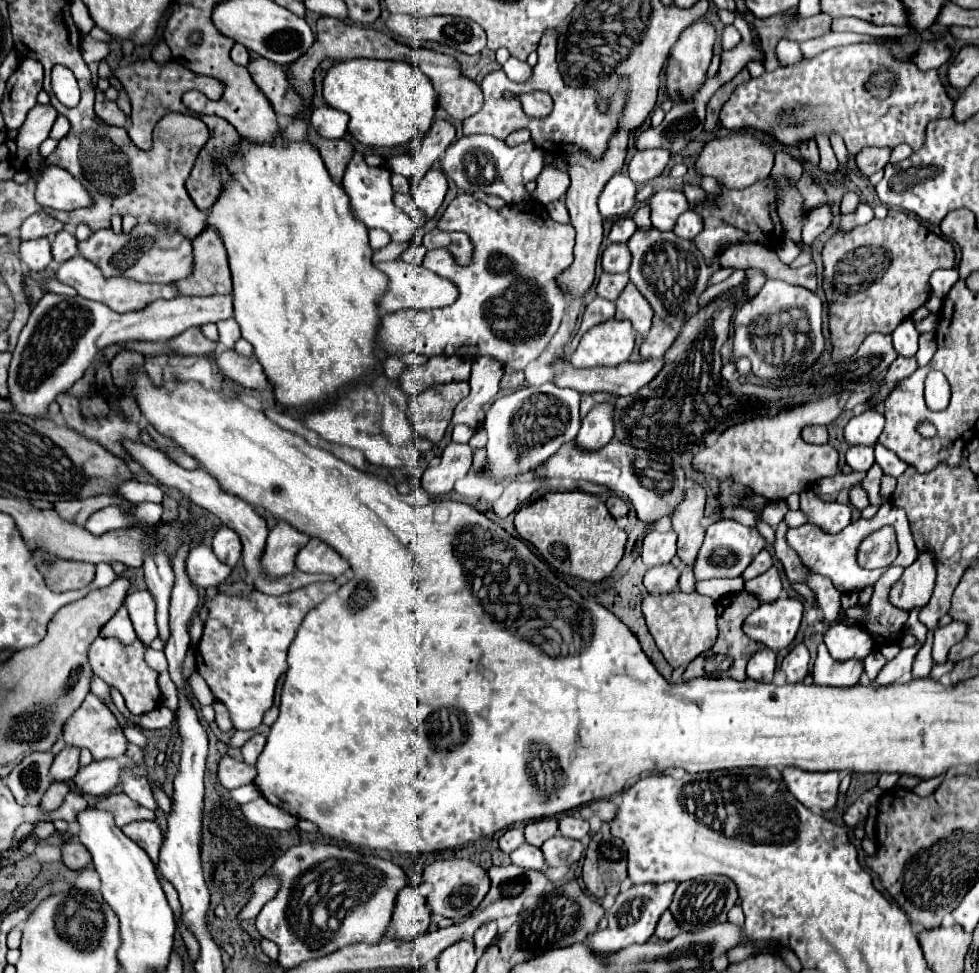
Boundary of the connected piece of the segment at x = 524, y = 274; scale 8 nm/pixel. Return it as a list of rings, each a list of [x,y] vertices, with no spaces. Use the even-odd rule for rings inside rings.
[[[460,193],[440,217],[438,229],[464,231],[470,235],[474,243],[474,263],[470,267],[460,267],[456,261],[452,261],[452,255],[446,249],[432,249],[424,257],[426,269],[434,271],[444,279],[450,279],[458,287],[456,301],[448,307],[416,309],[416,313],[400,309],[390,313],[392,315],[383,315],[381,310],[384,309],[380,309],[379,305],[382,319],[376,335],[376,349],[400,357],[406,353],[422,353],[426,357],[488,355],[500,361],[504,367],[508,367],[508,371],[522,371],[530,361],[538,359],[540,353],[548,347],[568,307],[568,293],[558,285],[558,275],[566,271],[574,261],[574,227],[570,223],[556,223],[548,215],[546,207],[542,203],[536,203],[534,199],[520,205],[504,205],[502,209],[492,209],[486,203],[474,199],[470,193]]]

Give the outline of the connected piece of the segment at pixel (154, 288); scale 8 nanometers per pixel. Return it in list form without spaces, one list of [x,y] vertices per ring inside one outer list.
[[[76,255],[76,257],[68,259],[68,261],[64,261],[64,263],[60,265],[60,269],[56,271],[56,277],[58,277],[62,283],[74,287],[74,289],[78,291],[78,295],[82,295],[84,299],[100,301],[100,303],[108,305],[108,307],[110,307],[112,311],[116,311],[116,313],[140,311],[140,309],[148,307],[150,303],[154,303],[156,299],[174,299],[174,297],[178,297],[178,289],[176,289],[176,285],[172,285],[172,283],[170,283],[170,285],[138,283],[138,281],[126,279],[126,277],[112,277],[112,279],[108,279],[108,277],[102,275],[102,271],[100,271],[94,263],[90,263],[90,261],[88,261],[86,257],[82,257],[82,255]]]

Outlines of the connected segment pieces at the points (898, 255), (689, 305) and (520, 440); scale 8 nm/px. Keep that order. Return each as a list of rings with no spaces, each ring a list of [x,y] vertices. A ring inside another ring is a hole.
[[[890,209],[890,213],[888,213],[886,219],[872,219],[870,223],[860,225],[860,227],[854,227],[852,231],[846,231],[846,233],[840,231],[840,233],[836,233],[836,235],[824,245],[824,249],[822,249],[822,259],[824,259],[824,285],[822,285],[822,287],[824,287],[824,293],[826,293],[826,301],[828,301],[828,325],[830,325],[830,341],[832,341],[832,359],[834,359],[834,361],[840,361],[840,359],[846,359],[848,355],[854,355],[856,349],[858,349],[858,347],[862,345],[862,341],[866,339],[866,335],[870,335],[870,333],[874,333],[874,331],[878,331],[878,333],[892,333],[892,331],[898,327],[898,323],[902,323],[904,319],[908,319],[914,309],[918,309],[920,305],[924,305],[924,303],[928,301],[928,297],[930,297],[930,283],[928,283],[928,279],[930,279],[932,271],[942,269],[942,267],[944,267],[944,269],[954,267],[954,249],[952,249],[952,245],[950,245],[946,239],[934,235],[934,233],[928,231],[924,225],[920,225],[918,219],[908,217],[904,211]]]
[[[650,227],[636,229],[628,247],[632,251],[630,281],[636,283],[638,291],[650,301],[658,317],[666,323],[674,323],[676,319],[684,319],[690,311],[698,311],[698,297],[706,291],[712,271],[708,271],[708,265],[700,259],[700,251],[692,247],[692,241]]]
[[[554,383],[540,387],[522,387],[498,401],[494,401],[486,413],[488,431],[488,471],[496,479],[514,477],[520,471],[532,471],[536,463],[544,463],[548,455],[554,455],[560,445],[576,439],[580,431],[580,393],[574,389],[562,389]]]

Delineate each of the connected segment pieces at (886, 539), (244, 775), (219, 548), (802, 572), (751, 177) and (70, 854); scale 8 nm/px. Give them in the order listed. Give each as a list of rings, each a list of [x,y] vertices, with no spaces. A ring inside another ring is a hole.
[[[882,527],[880,531],[874,531],[860,543],[856,559],[860,567],[876,569],[876,567],[890,567],[896,555],[898,555],[896,533],[892,531],[892,527]]]
[[[228,755],[222,757],[220,769],[218,769],[218,779],[220,779],[220,783],[228,790],[252,783],[256,774],[255,766],[234,761]]]
[[[218,527],[218,529],[214,531],[212,549],[214,549],[216,557],[218,557],[222,563],[228,563],[230,567],[234,567],[234,565],[238,563],[238,559],[242,557],[240,537],[238,537],[236,531],[232,531],[230,527]]]
[[[781,521],[776,529],[776,543],[774,543],[774,553],[776,557],[782,561],[786,577],[790,579],[790,583],[806,583],[806,567],[802,565],[800,557],[796,555],[794,549],[790,549],[784,541],[784,535],[788,530],[788,526]]]
[[[742,131],[708,141],[696,161],[700,175],[712,175],[714,179],[720,179],[720,183],[728,189],[746,189],[756,181],[766,179],[772,171],[772,165],[774,165],[774,151],[770,149],[770,145],[762,143],[752,133]]]
[[[66,843],[62,847],[62,861],[68,869],[80,871],[92,863],[92,857],[82,843]]]

